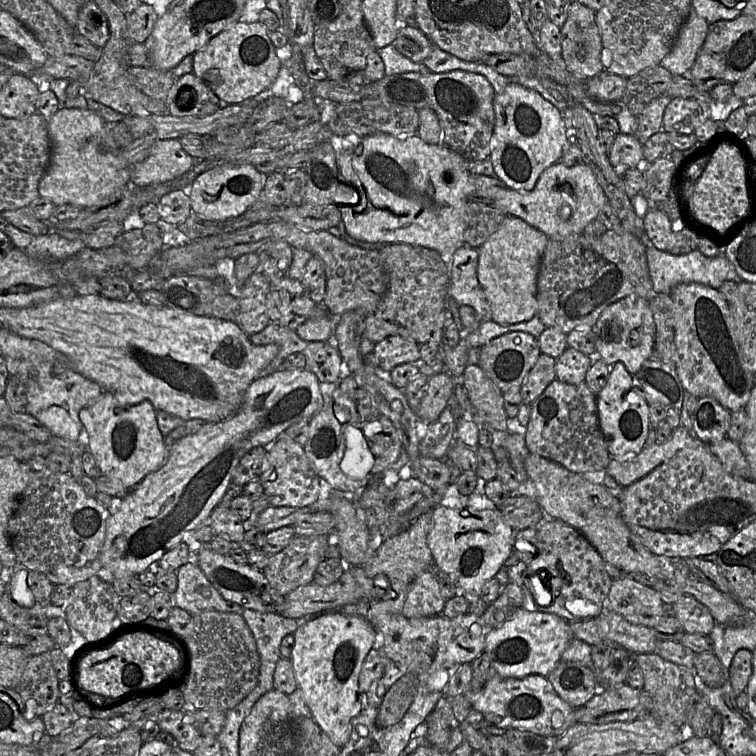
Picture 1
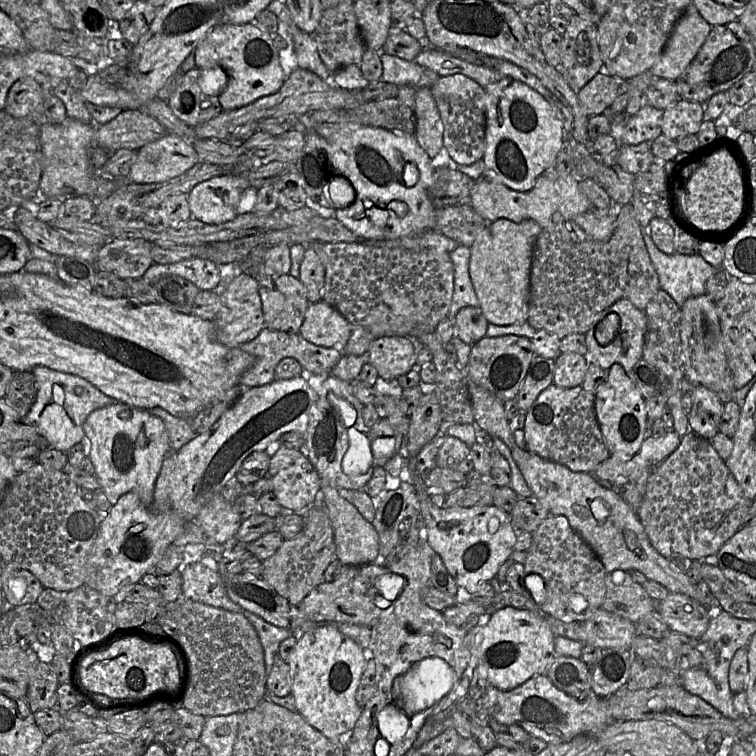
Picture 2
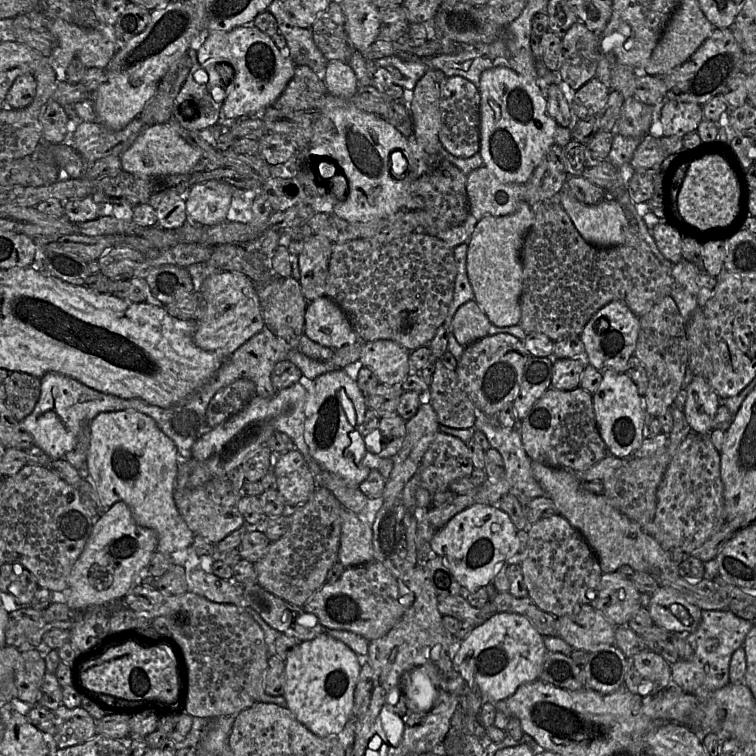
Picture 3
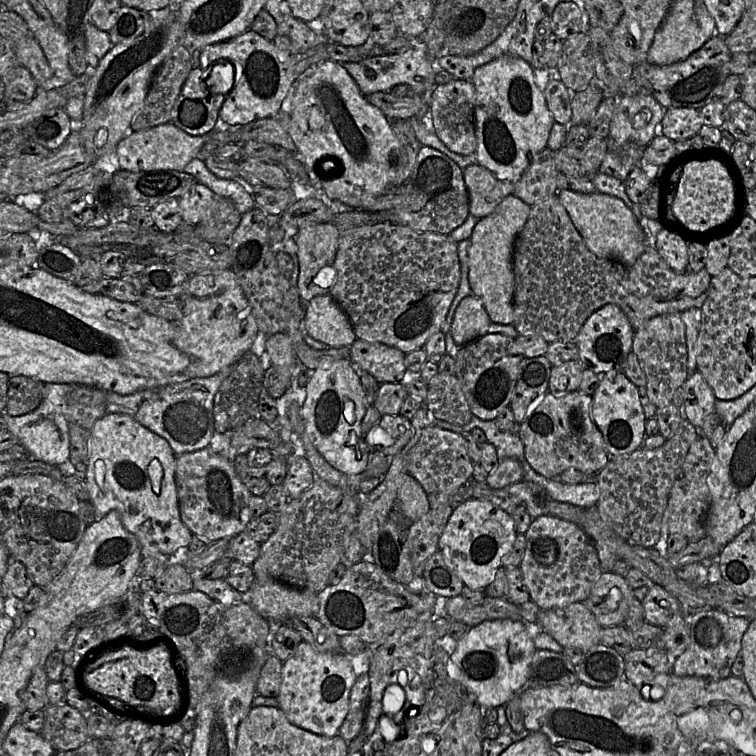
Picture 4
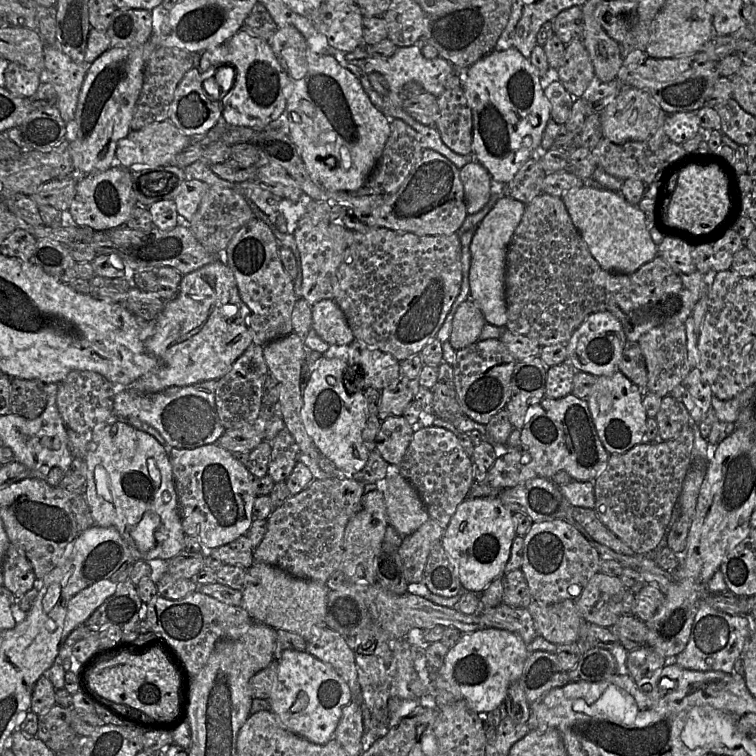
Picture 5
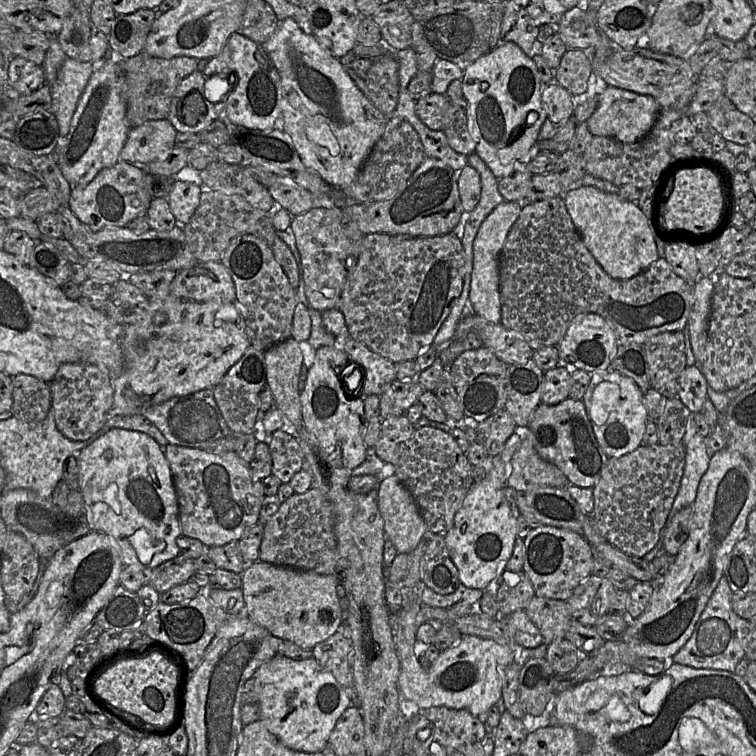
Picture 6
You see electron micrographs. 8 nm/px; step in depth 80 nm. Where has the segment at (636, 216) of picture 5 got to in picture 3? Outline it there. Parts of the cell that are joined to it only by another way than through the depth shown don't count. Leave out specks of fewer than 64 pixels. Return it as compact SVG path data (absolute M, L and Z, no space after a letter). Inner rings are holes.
M563 189L558 201L571 218L580 235L598 247L619 246L626 242L627 217L614 198L587 205Z

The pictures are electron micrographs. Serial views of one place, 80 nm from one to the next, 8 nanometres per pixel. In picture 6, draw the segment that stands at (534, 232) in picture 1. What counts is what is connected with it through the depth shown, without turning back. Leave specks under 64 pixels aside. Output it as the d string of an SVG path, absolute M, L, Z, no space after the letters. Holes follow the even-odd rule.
M504 201L482 222L473 243L473 269L469 294L470 313L474 313L492 324L501 322L501 294L499 257L509 232L517 221L522 202Z

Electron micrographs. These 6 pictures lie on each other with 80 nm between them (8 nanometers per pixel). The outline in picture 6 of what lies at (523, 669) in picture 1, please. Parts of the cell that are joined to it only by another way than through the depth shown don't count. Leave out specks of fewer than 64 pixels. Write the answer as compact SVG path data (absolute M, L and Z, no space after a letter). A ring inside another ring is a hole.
M415 587L399 590L402 594L402 606L399 612L395 613L392 617L392 629L399 660L398 689L402 698L413 701L420 710L443 706L450 709L465 709L475 717L481 713L487 713L502 698L502 683L506 668L514 662L519 663L518 649L496 643L490 639L474 635L462 635L459 642L451 648L442 651L437 660L429 668L422 668L414 651L416 631L421 624L422 603L415 592Z

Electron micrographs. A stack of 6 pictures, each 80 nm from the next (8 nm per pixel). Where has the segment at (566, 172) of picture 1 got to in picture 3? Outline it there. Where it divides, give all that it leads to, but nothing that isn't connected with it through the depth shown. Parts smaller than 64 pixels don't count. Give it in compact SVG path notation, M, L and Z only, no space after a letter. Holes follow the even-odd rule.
M482 166L480 168L477 168L475 170L473 170L472 172L470 172L468 175L467 175L467 184L466 184L466 189L467 189L467 196L468 196L468 204L469 204L469 213L470 213L470 216L471 217L474 217L477 221L481 220L482 218L486 217L486 216L506 216L506 215L510 215L512 214L518 207L518 204L521 202L521 201L526 201L531 207L534 207L534 206L537 206L538 204L540 203L535 203L535 204L530 204L528 201L527 201L527 185L526 184L515 184L515 183L502 183L496 176L495 174L490 171L487 167L485 166Z

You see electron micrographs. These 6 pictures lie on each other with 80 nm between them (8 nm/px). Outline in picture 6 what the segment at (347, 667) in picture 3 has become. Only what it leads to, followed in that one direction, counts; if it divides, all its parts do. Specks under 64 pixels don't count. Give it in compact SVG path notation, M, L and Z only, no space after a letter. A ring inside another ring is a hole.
M280 653L253 674L260 718L267 729L288 748L317 752L328 745L338 719L352 704L352 694L312 656L296 660Z

